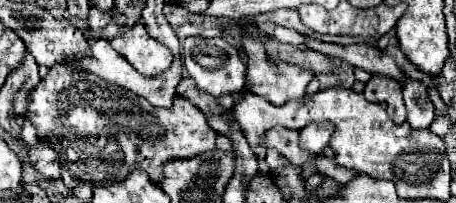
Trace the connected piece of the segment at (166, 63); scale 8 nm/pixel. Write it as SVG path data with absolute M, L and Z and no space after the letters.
M138 20L124 36L112 38L110 44L144 76L158 76L172 64L170 48L164 48L160 40L152 40L142 20Z

